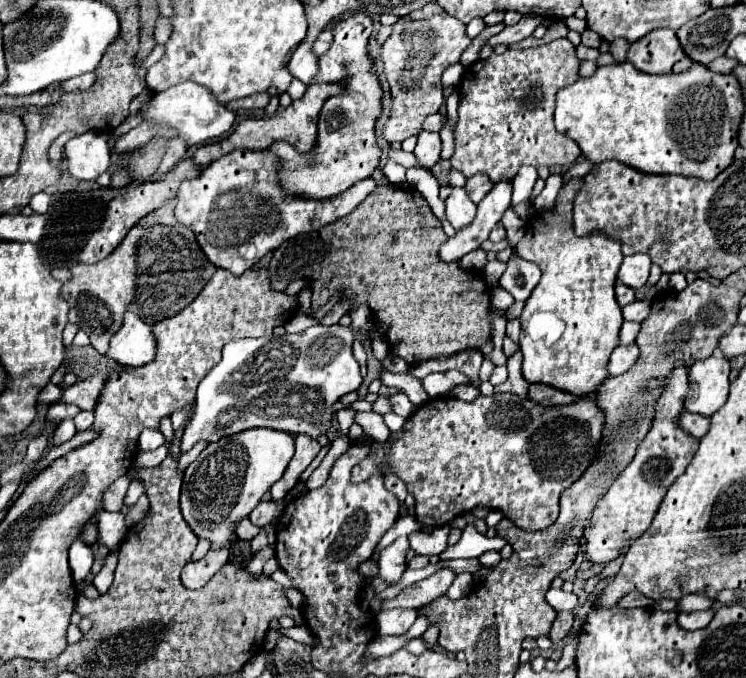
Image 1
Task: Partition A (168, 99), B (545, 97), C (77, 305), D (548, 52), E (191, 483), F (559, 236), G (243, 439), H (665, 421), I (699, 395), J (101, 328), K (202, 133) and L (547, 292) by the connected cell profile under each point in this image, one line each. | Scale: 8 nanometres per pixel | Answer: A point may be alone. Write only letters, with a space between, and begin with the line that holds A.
A K
B D
C J
E G
F L
H
I

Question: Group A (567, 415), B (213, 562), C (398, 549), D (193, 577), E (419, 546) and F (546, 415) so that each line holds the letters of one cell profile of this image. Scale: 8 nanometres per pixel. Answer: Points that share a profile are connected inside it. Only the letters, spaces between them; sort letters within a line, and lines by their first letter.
A F
B D
C
E

